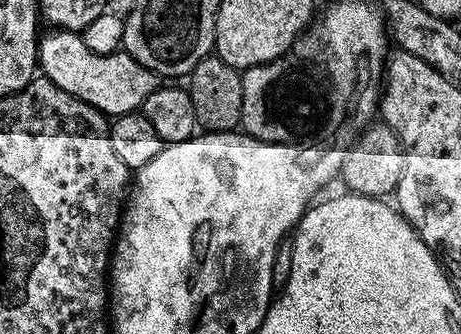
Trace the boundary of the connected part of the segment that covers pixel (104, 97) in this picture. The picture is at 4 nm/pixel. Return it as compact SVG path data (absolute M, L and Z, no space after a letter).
M50 30L50 35L42 34L37 48L39 71L50 79L63 93L91 105L106 117L132 115L145 103L145 98L155 93L159 86L159 76L148 71L129 52L118 49L100 55L87 49L84 38L75 31Z

